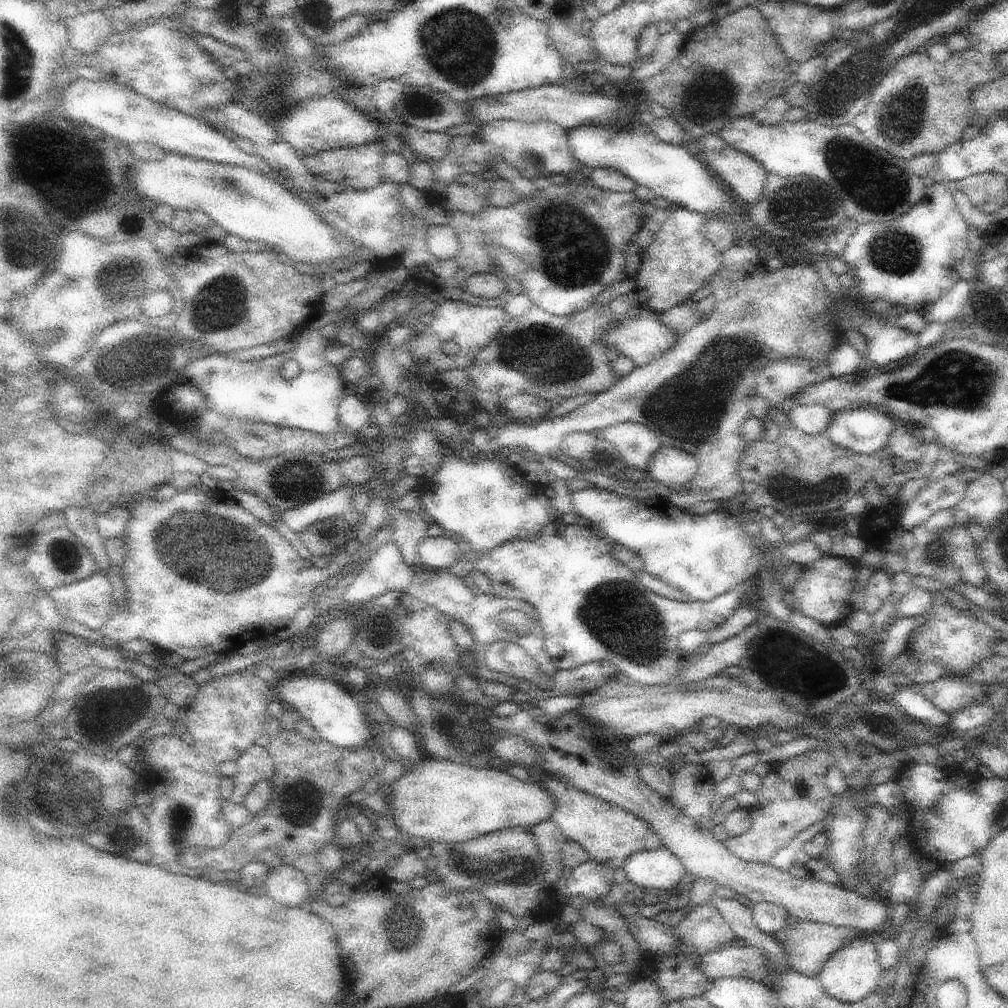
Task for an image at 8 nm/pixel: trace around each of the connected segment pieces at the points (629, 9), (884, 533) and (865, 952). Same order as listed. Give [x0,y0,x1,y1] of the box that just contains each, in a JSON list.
[[591,1,654,65],[858,479,905,550],[817,937,889,1004]]

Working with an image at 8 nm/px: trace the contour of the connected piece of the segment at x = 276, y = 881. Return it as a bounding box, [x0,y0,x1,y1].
[263,865,312,906]

